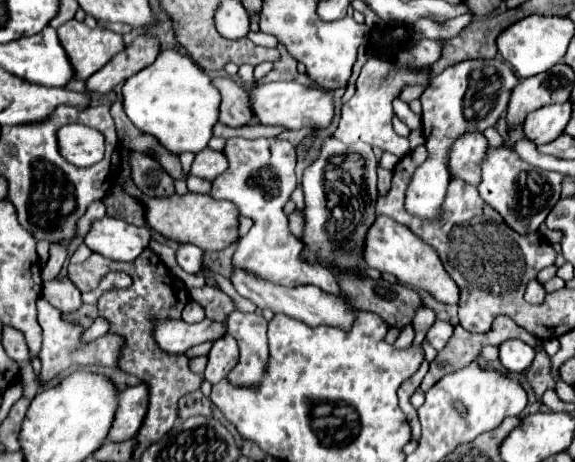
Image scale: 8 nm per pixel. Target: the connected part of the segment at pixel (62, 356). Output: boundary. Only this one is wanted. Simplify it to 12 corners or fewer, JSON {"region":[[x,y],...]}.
{"region":[[37,300],[41,382],[71,366],[117,366],[121,338],[81,344],[83,328]]}

